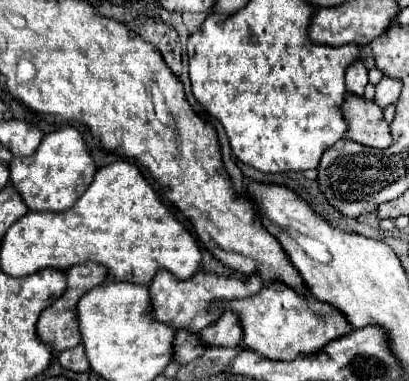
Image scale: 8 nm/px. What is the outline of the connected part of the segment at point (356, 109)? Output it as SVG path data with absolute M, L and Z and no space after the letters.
M348 94L344 106L344 118L348 122L346 136L362 146L388 148L392 144L390 126L382 116L382 110L374 102L366 102L358 96Z

